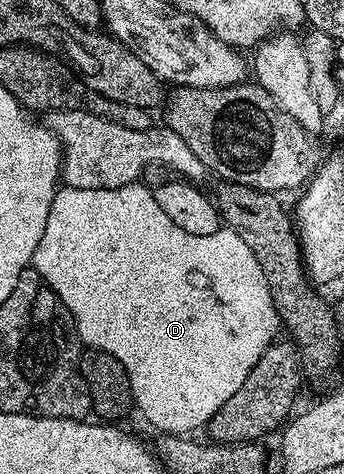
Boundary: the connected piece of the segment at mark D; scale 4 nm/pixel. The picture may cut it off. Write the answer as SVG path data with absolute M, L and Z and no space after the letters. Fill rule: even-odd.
M143 183L121 185L116 189L56 188L55 198L51 201L45 219L45 229L35 248L33 267L71 313L80 342L84 346L92 345L95 348L84 348L80 352L79 370L91 396L93 413L99 416L96 418L107 423L122 422L122 417L131 409L132 397L136 407L143 412L144 419L159 433L187 435L192 432L190 429L202 430L227 397L241 387L252 366L262 359L263 352L281 333L279 311L271 298L271 284L267 282L261 263L253 255L249 243L245 243L245 239L241 239L241 235L234 233L229 227L214 229L207 235L193 235L177 227L177 223L173 223L173 219L169 219L169 215L165 215L165 211L157 207L154 192Z

